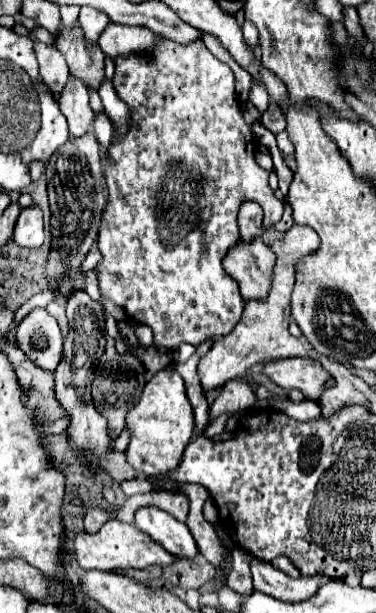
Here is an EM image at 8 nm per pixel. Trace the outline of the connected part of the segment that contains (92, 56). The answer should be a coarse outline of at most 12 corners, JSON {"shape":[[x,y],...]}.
{"shape":[[79,22],[55,40],[69,72],[99,88],[105,54]]}

